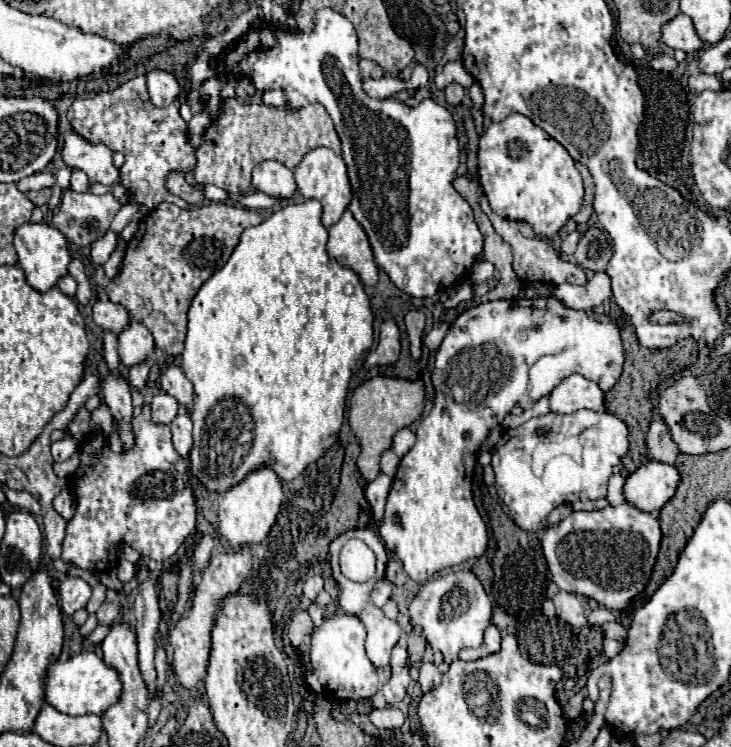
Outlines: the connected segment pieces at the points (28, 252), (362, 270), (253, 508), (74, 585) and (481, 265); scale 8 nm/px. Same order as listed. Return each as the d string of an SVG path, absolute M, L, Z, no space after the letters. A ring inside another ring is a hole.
M26 223L26 225L18 227L18 231L14 235L14 247L18 253L18 265L24 271L26 281L32 289L46 293L58 283L60 277L68 275L68 265L70 265L72 257L68 253L68 243L58 229L54 229L46 223Z
M344 211L340 221L328 229L328 235L328 257L352 269L364 285L376 285L378 267L374 263L368 237L350 211Z
M270 467L258 469L220 497L218 533L232 545L232 549L258 545L268 537L282 501L284 501L282 481L278 479L278 475Z
M66 577L60 583L58 593L60 593L60 601L62 601L62 611L66 615L74 615L78 609L86 607L86 603L88 603L88 599L92 595L92 589L80 577Z
M480 259L480 261L476 261L476 265L472 265L472 269L470 269L470 279L472 279L474 283L480 283L480 281L490 279L492 273L494 273L494 265Z

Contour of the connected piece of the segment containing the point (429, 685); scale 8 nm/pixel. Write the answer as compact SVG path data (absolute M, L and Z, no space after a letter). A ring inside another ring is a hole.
M422 663L420 665L420 681L418 683L422 685L422 689L426 689L426 691L434 689L440 683L440 679L442 679L442 675L438 673L434 663Z

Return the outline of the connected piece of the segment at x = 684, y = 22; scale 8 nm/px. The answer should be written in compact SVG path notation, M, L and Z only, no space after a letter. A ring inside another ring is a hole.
M678 13L672 21L662 25L662 43L672 49L682 49L686 53L696 53L702 47L702 41L694 33L692 19Z

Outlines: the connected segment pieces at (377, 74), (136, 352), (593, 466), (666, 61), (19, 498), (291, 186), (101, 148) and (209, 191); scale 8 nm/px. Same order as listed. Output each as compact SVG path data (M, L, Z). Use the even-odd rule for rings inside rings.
M360 59L360 71L362 71L364 79L370 79L370 77L372 79L380 79L380 77L384 77L382 67L378 63L370 61L370 59Z
M130 319L128 329L124 329L118 337L118 355L122 365L132 367L146 359L150 351L154 349L154 337L148 331L148 327L140 321Z
M576 411L572 415L548 413L542 417L534 417L528 423L504 431L502 439L492 449L492 469L496 473L496 491L504 505L510 509L514 523L524 531L540 531L540 521L562 503L572 501L586 501L586 499L600 499L606 497L608 477L620 471L622 457L628 451L628 429L622 419L610 415L606 411ZM536 429L548 429L548 435L536 435Z
M656 55L656 57L652 57L650 67L652 67L652 69L656 69L656 71L670 73L670 71L674 71L674 69L678 67L678 63L676 63L676 59L672 59L672 57L666 57L666 55Z
M2 487L6 499L10 501L10 505L18 507L18 509L26 509L30 513L36 516L41 515L40 503L30 495L30 493L24 493L24 491L12 491L8 487Z
M262 161L252 173L252 187L270 197L286 199L296 193L296 181L290 169L278 161Z
M74 129L66 131L62 159L70 169L84 171L90 181L104 185L120 181L118 169L112 165L112 151L106 145L92 145L90 141L84 141L84 137L80 137Z
M206 185L206 187L202 189L202 193L204 193L204 197L206 197L208 201L226 201L226 199L228 199L228 193L226 193L224 189L214 187L214 185Z

